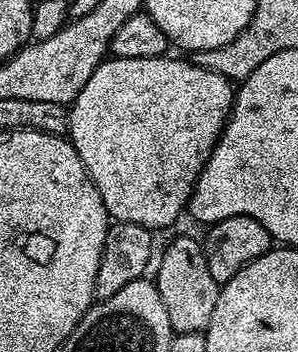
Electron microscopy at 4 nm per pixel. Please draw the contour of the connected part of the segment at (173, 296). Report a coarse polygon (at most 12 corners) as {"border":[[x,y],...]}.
{"border":[[181,235],[155,282],[179,335],[204,332],[219,290],[204,246]]}

